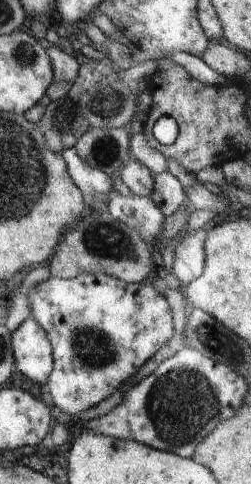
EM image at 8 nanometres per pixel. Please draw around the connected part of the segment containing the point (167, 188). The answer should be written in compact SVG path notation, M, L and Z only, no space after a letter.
M168 170L153 176L154 189L152 201L158 209L165 215L173 214L186 199L186 194L182 184Z

